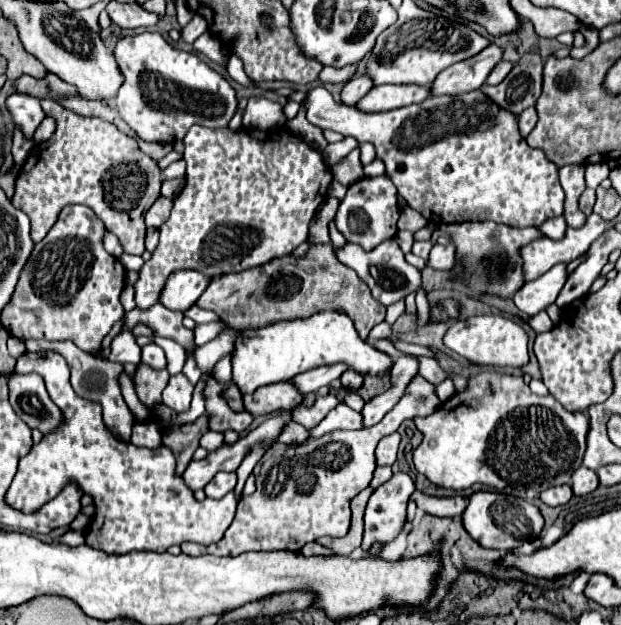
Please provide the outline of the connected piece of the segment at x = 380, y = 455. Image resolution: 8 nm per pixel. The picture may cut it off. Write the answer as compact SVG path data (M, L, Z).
M389 434L379 442L377 448L377 466L391 466L397 460L397 448L401 442L401 434Z

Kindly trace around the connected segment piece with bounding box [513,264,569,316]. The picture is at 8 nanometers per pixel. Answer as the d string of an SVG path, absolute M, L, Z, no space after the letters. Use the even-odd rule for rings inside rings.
M557 264L557 274L543 274L539 280L533 280L533 284L523 286L513 300L521 312L535 316L557 300L567 278L567 264Z

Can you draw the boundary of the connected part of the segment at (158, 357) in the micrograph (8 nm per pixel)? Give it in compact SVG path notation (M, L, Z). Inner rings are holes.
M153 342L147 344L147 346L143 346L143 358L141 358L141 362L149 364L155 370L161 370L163 368L163 350L157 344L153 344Z

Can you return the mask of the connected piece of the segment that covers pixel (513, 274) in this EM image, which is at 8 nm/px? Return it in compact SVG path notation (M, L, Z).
M495 222L441 224L441 230L447 230L453 236L457 248L457 264L453 270L461 274L473 292L491 292L501 298L511 298L523 286L519 248L523 248L527 240L541 236L537 228L511 228Z

